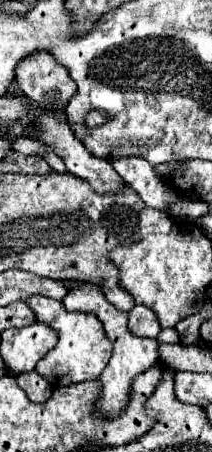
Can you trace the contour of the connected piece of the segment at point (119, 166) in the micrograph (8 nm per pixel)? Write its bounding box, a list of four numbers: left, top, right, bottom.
[115,158,177,208]

